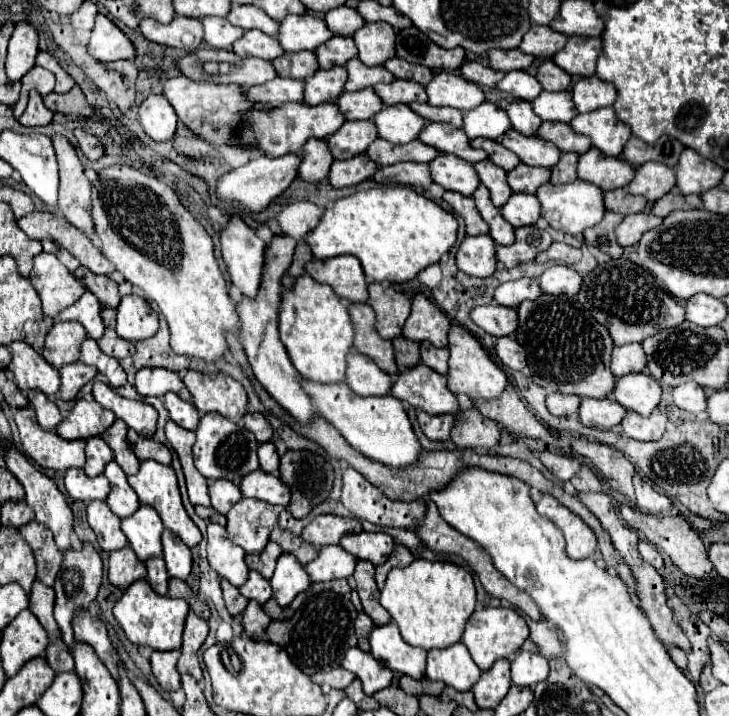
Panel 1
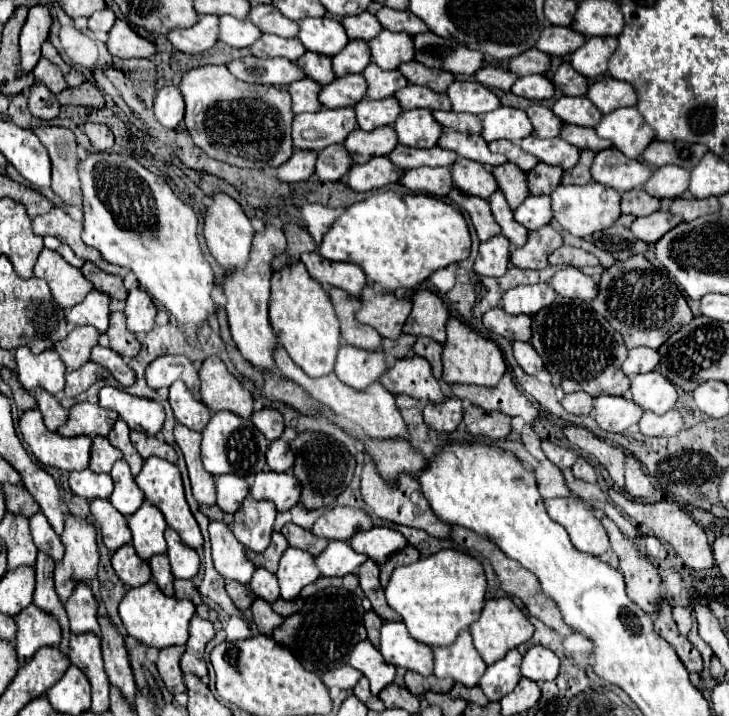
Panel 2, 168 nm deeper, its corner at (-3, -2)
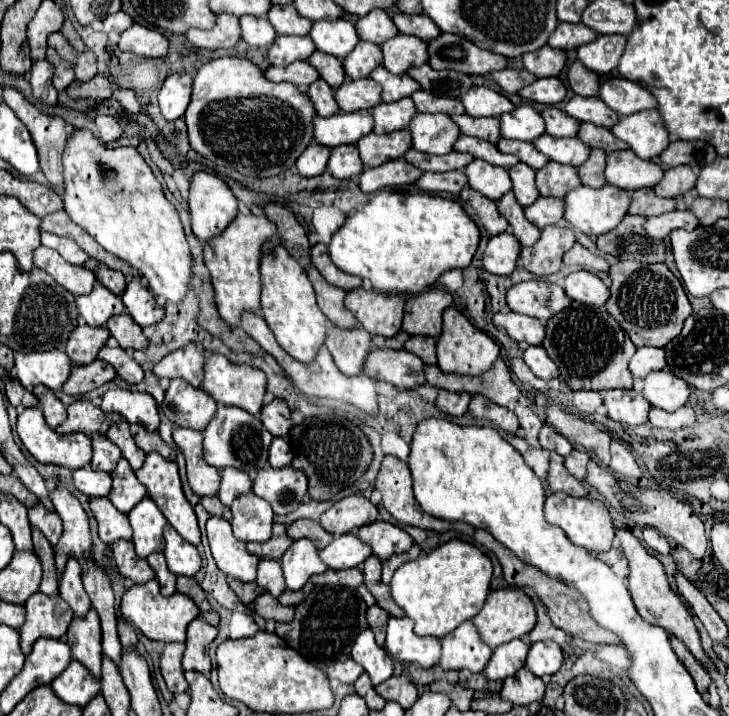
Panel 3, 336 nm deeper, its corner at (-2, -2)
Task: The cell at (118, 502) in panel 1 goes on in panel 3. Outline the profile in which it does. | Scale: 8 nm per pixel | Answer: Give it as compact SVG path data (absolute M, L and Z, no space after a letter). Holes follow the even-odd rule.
M124 458L118 462L116 470L112 472L112 480L114 480L114 486L108 494L108 498L120 512L128 514L146 496L146 488L144 488L144 484L138 482L134 470L130 468L128 460L124 460Z

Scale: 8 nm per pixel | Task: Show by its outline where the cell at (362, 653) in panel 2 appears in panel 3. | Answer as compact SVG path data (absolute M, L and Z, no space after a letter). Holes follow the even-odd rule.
M372 630L360 632L360 636L356 638L356 642L352 646L352 660L358 662L360 666L364 666L364 670L370 674L374 686L386 682L394 672L392 658L386 654L384 648L380 648L376 644Z

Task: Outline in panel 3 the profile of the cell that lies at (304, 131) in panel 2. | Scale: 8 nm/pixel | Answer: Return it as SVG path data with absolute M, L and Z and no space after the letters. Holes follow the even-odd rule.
M372 112L334 114L328 118L314 118L314 140L324 146L336 148L341 144L356 144L362 136L372 132Z

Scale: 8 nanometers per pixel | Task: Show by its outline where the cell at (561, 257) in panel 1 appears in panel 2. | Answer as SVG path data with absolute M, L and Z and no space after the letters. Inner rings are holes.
M561 246L557 248L551 256L549 256L549 262L551 264L567 264L567 266L577 266L577 268L583 268L583 266L595 266L599 264L599 260L581 250L581 248L573 248L573 246Z

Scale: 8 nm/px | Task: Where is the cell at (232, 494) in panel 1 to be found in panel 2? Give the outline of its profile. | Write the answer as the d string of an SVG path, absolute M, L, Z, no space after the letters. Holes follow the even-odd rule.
M223 474L223 476L217 476L215 484L217 484L217 506L223 512L229 512L229 514L237 512L241 502L249 496L249 486L241 476Z

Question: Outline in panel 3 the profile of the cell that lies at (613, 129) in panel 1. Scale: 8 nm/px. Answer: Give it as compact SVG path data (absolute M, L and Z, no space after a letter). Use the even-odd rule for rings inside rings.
M642 110L632 116L620 116L618 124L612 128L620 140L628 142L634 154L642 160L656 158L668 144L670 136L660 120L660 112Z

